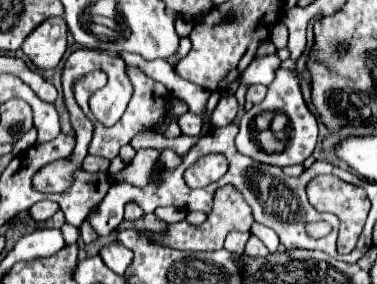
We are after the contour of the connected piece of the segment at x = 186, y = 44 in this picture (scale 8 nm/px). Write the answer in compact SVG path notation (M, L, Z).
M187 37L181 38L177 52L167 60L168 63L175 66L177 61L180 61L181 58L184 58L189 53L189 49L191 49L191 41Z

